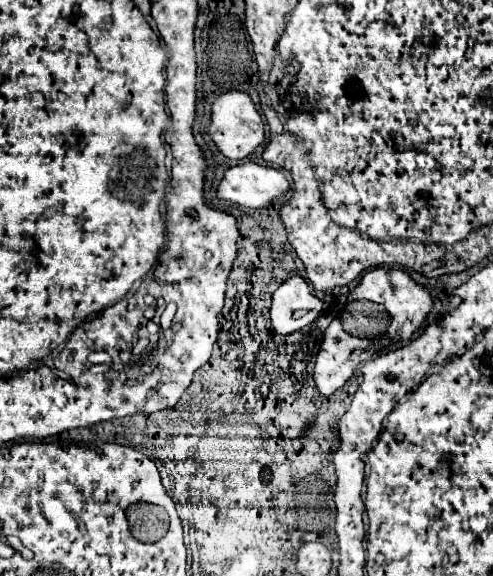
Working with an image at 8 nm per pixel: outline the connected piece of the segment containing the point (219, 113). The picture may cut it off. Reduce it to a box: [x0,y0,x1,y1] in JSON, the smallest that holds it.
[207,91,265,161]

